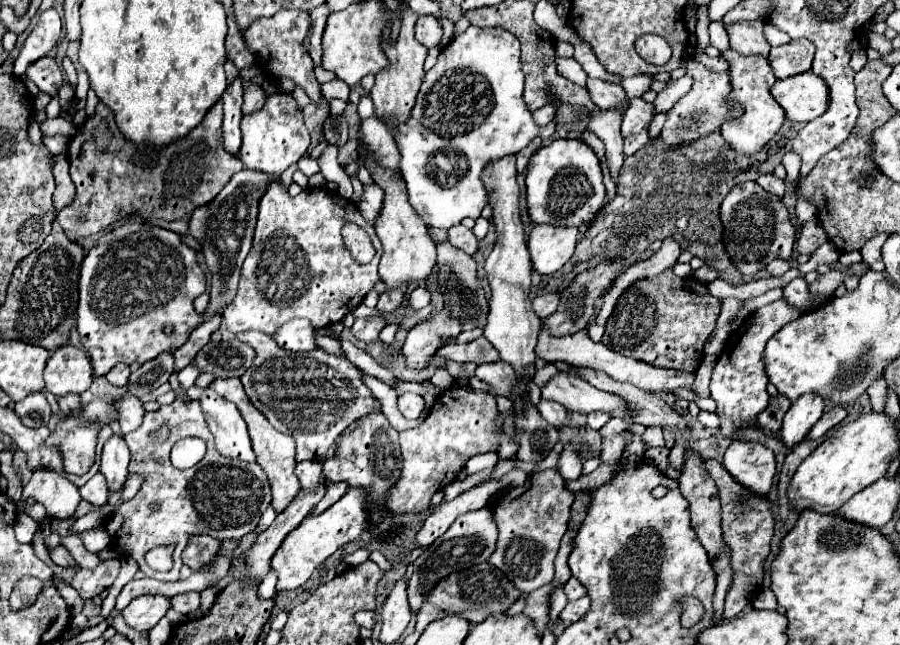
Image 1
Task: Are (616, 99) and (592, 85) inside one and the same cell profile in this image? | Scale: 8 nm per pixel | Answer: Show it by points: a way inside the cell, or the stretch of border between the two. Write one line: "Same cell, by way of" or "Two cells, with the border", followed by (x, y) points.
Same cell, by way of (610, 97)

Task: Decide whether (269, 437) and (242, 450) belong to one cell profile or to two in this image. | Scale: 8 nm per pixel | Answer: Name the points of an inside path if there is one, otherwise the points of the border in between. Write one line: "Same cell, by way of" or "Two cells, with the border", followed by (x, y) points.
Two cells, with the border (224, 399), (234, 403), (242, 414), (248, 428), (252, 449), (254, 449), (256, 454), (257, 462)

